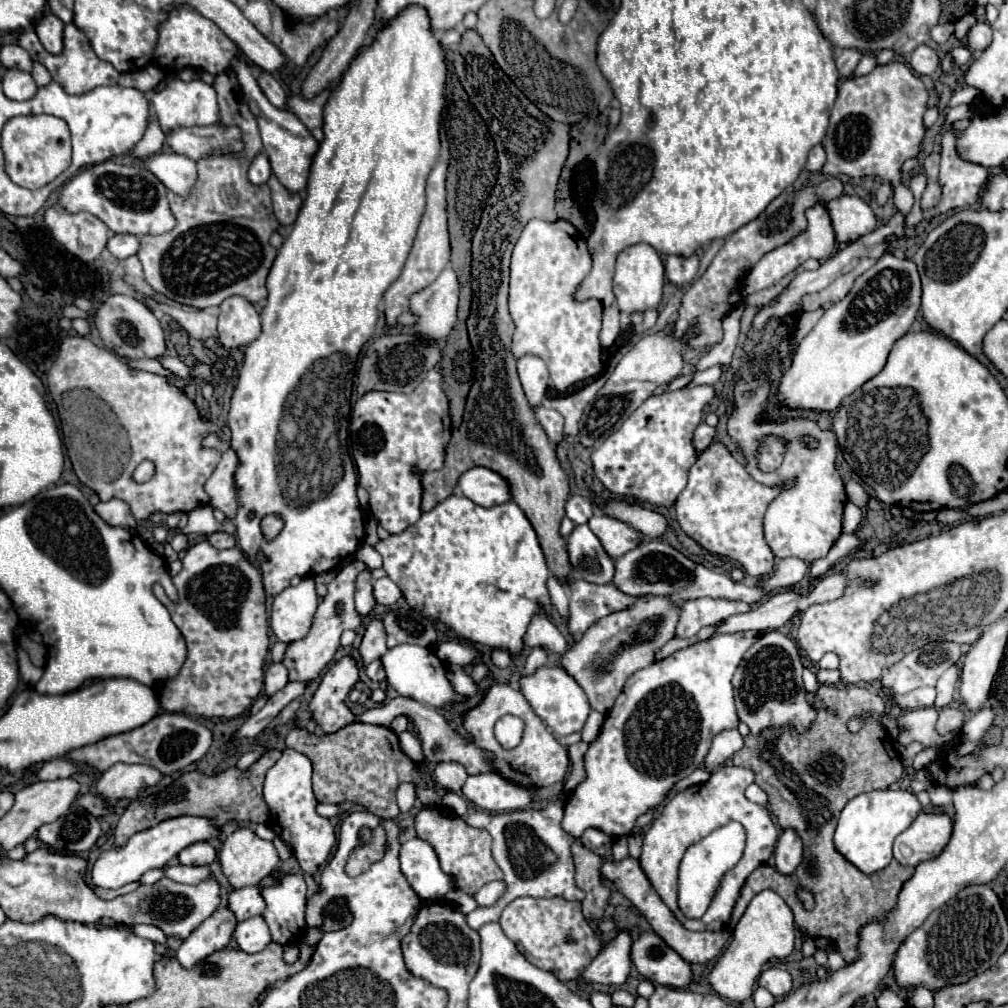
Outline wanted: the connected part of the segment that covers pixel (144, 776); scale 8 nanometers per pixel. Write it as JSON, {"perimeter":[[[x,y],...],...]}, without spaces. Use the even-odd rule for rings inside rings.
{"perimeter":[[[115,764],[101,774],[97,792],[103,798],[137,798],[141,790],[161,780],[163,774],[149,764]]]}

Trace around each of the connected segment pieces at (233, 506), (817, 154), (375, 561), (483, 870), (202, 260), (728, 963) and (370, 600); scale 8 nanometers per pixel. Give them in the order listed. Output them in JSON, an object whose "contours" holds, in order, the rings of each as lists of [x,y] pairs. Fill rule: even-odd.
{"contours":[[[[227,450],[221,456],[211,478],[205,482],[205,492],[209,494],[209,504],[219,508],[227,518],[235,518],[239,510],[239,492],[235,486],[235,470],[237,470],[237,452]]],[[[815,146],[807,158],[807,164],[805,164],[805,170],[809,172],[819,172],[821,166],[825,164],[825,150],[823,146]]],[[[369,544],[359,546],[359,550],[355,552],[355,558],[361,560],[365,566],[369,566],[369,570],[381,568],[383,564],[382,556],[373,548],[373,546],[369,546]]],[[[425,806],[415,816],[415,832],[421,840],[433,846],[441,870],[449,874],[455,886],[465,894],[475,894],[489,880],[501,880],[501,870],[491,856],[491,836],[487,834],[487,830],[465,824],[463,818],[455,816],[451,810],[443,806]]],[[[199,210],[193,216],[181,218],[171,232],[139,236],[141,250],[137,252],[145,280],[155,292],[189,304],[195,308],[219,306],[225,298],[239,294],[249,302],[267,298],[265,280],[277,250],[269,242],[269,234],[259,220]]],[[[763,890],[749,902],[745,914],[741,916],[739,924],[733,930],[733,940],[729,948],[723,952],[713,972],[709,974],[709,982],[719,992],[719,996],[731,1002],[745,1002],[753,994],[753,984],[761,972],[761,966],[773,958],[779,960],[787,958],[793,952],[793,944],[795,944],[795,922],[791,908],[777,892]]],[[[363,570],[357,576],[357,588],[355,588],[355,610],[359,616],[367,616],[373,606],[375,606],[375,598],[373,598],[373,586],[371,586],[371,572]]]]}

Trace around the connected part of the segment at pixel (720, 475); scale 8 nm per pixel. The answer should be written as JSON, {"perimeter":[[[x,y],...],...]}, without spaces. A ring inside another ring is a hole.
{"perimeter":[[[721,442],[703,450],[689,470],[689,480],[675,500],[677,514],[715,514],[715,522],[733,522],[733,532],[749,532],[749,576],[761,578],[773,572],[773,552],[763,536],[767,506],[781,494],[779,486],[755,482]]]}

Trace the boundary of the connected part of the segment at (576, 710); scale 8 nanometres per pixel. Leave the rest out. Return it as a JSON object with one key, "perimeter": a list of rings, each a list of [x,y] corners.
{"perimeter":[[[543,666],[533,676],[523,676],[521,692],[531,704],[531,708],[535,710],[535,714],[543,718],[557,736],[569,736],[573,732],[581,732],[591,712],[591,706],[581,686],[563,668],[557,666]]]}

